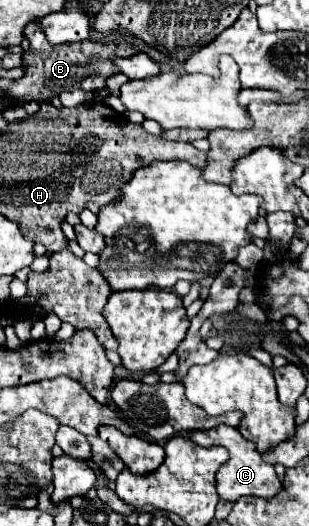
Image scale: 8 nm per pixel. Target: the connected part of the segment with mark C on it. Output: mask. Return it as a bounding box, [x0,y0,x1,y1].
[190,424,282,502]

